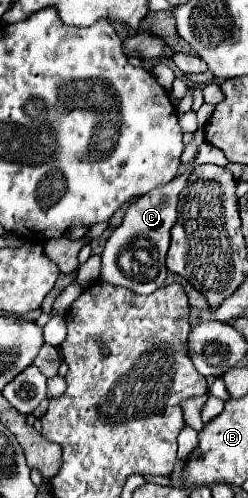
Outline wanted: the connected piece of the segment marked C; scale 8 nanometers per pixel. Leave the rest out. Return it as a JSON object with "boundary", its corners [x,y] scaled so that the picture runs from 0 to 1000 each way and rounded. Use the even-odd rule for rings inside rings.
{"boundary":[[[819,285],[819,289],[802,293],[794,317],[786,317],[722,353],[706,353],[681,369],[665,369],[665,373],[649,373],[649,378],[617,378],[609,386],[593,386],[585,394],[569,394],[552,406],[536,406],[536,410],[512,418],[504,438],[496,438],[496,450],[456,462],[456,470],[440,474],[440,482],[431,482],[431,490],[423,490],[423,502],[415,502],[415,514],[407,514],[407,518],[415,518],[407,562],[431,562],[431,566],[472,570],[472,574],[504,574],[504,578],[520,578],[520,582],[536,582],[536,586],[552,586],[552,590],[609,590],[609,586],[625,586],[641,574],[657,574],[657,562],[665,562],[665,550],[673,550],[665,510],[673,510],[673,498],[681,498],[681,462],[698,458],[698,450],[706,450],[706,442],[714,442],[714,394],[722,394],[722,386],[738,382],[738,373],[754,369],[754,357],[770,353],[770,345],[786,341],[786,333],[835,329],[835,325],[875,329],[875,333],[915,333],[915,329],[923,329],[923,321],[907,317],[907,309],[899,309],[883,297],[859,297],[843,285]],[[536,478],[593,478],[593,482],[625,486],[625,494],[633,494],[633,506],[641,506],[641,554],[617,558],[617,562],[601,562],[601,566],[560,566],[560,562],[520,558],[520,554],[480,538],[480,530],[472,530],[480,510],[520,494],[520,486],[528,486]]]}

